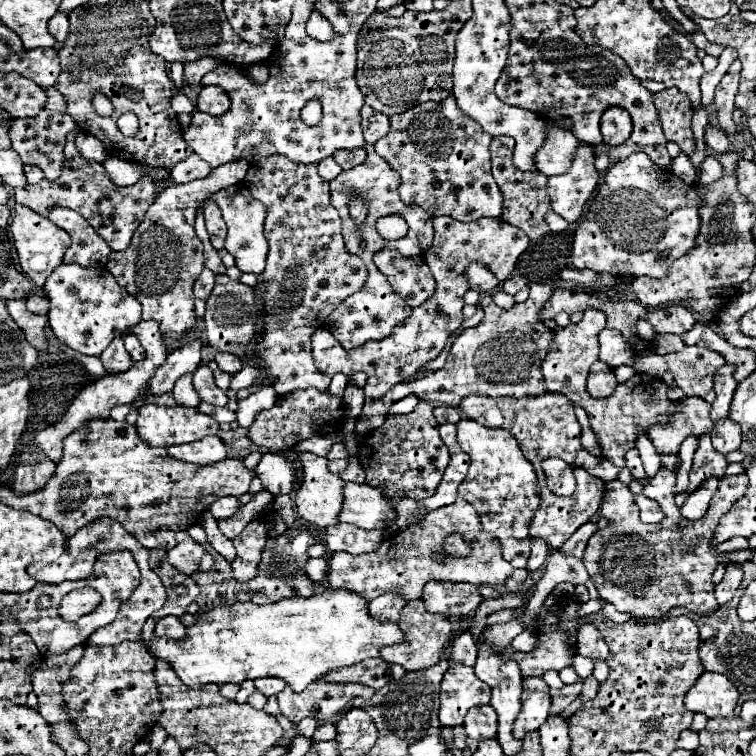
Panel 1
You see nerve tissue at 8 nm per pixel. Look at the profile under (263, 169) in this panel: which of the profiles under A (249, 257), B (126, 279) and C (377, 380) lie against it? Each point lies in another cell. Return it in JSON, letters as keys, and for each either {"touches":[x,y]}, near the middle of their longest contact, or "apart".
{"A":{"touches":[264,224]},"B":{"touches":[245,173]},"C":{"touches":[312,356]}}

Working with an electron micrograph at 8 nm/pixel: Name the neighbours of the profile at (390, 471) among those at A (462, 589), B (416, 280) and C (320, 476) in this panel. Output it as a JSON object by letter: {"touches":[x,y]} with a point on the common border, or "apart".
{"A":"apart","B":"apart","C":"apart"}

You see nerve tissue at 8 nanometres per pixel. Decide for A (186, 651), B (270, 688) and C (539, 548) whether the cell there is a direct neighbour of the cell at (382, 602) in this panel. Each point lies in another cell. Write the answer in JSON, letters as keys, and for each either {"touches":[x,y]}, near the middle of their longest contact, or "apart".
{"A":{"touches":[379,617]},"B":"apart","C":"apart"}

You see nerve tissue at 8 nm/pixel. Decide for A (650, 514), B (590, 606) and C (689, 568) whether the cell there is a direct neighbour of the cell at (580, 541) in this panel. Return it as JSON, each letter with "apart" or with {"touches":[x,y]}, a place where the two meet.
{"A":"apart","B":"apart","C":{"touches":[587,543]}}

